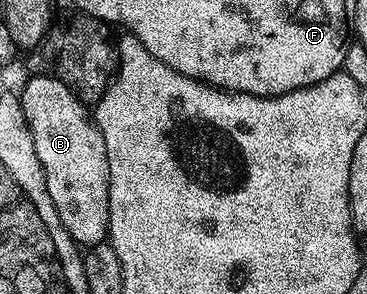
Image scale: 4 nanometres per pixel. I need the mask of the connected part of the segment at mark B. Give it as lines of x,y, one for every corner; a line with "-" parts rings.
32,74
27,78
29,80
25,82
24,89
19,89
18,95
24,111
24,120
28,123
28,129
34,138
34,154
38,154
38,162
42,162
50,202
54,202
54,210
58,210
58,218
62,226
77,245
103,244
108,240
110,202
108,201
108,159
106,142
102,142
102,130
98,130
89,105
83,104
65,84
58,82
52,76

